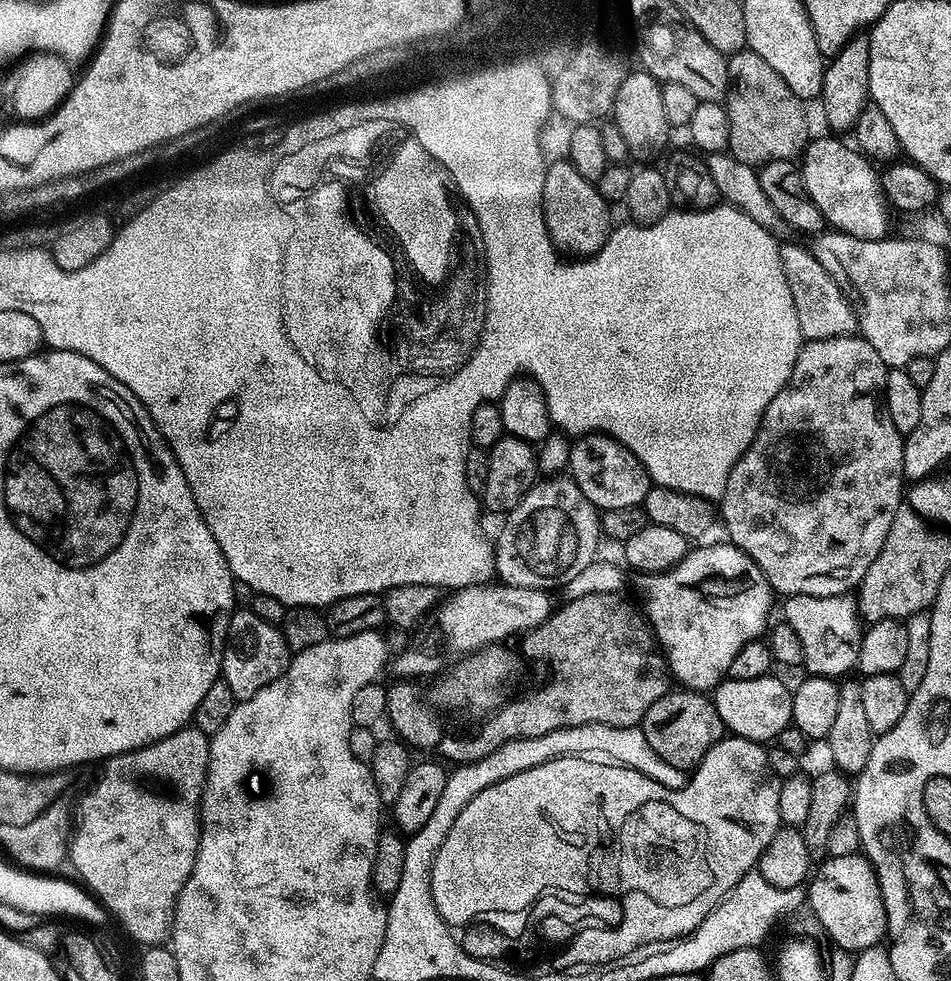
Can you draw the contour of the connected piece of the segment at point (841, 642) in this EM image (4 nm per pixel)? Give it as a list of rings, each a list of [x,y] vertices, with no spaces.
[[[798,594],[783,601],[783,623],[789,624],[802,642],[803,667],[813,676],[840,678],[857,667],[856,659],[860,653],[862,617],[855,595],[807,596]]]

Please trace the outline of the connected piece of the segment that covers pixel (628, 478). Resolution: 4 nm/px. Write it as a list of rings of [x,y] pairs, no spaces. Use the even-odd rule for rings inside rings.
[[[585,432],[573,443],[567,471],[597,510],[643,505],[646,494],[654,486],[635,454],[613,436],[605,436],[603,432]]]

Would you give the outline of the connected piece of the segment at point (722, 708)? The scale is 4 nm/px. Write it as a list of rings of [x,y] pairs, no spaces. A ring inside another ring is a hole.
[[[776,674],[745,680],[723,679],[714,689],[714,703],[718,718],[722,718],[725,729],[733,736],[747,740],[775,741],[792,724],[792,692]]]

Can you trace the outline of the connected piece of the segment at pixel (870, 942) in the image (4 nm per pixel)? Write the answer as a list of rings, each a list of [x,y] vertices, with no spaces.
[[[857,854],[828,856],[825,861],[820,869],[815,869],[807,885],[807,907],[812,907],[812,912],[816,915],[817,922],[824,927],[825,934],[849,954],[880,944],[888,931],[888,919],[886,906],[882,902],[880,880],[876,877],[876,869],[873,868],[871,859]]]

